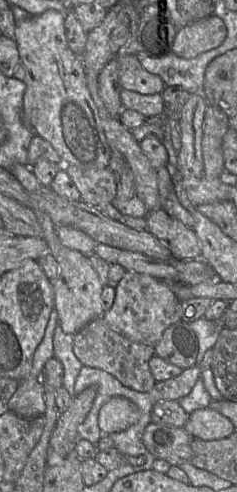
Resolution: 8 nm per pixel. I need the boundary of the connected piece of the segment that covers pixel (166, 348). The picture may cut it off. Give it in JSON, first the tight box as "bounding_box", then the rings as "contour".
{"bounding_box":[153,320,199,369],"contour":[[[184,320],[170,325],[153,348],[156,356],[182,369],[198,365],[199,338]]]}

